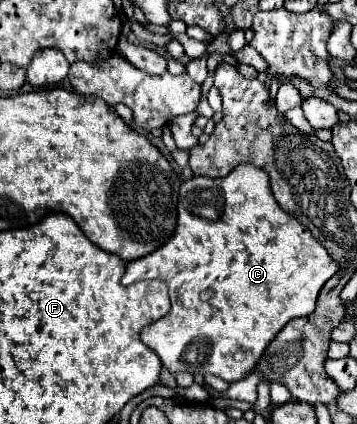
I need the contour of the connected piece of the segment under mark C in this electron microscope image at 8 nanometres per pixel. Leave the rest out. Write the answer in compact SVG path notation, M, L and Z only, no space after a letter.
M240 164L224 178L192 176L182 184L174 236L156 252L128 262L122 284L130 286L144 278L160 278L168 284L172 310L140 334L142 342L158 354L164 368L172 374L214 374L226 382L236 382L254 370L266 346L290 320L314 312L320 288L336 272L334 258L302 222L294 220L274 200L266 172Z

